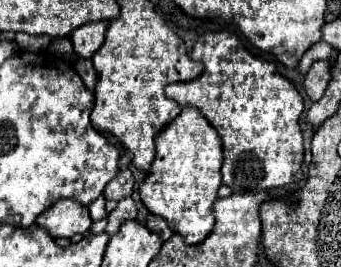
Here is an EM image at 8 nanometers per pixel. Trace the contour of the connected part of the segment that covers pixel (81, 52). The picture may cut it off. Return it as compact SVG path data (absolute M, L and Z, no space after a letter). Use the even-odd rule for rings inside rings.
M87 23L85 27L79 27L73 31L73 47L79 57L93 57L93 53L101 47L105 41L105 31L109 23Z

